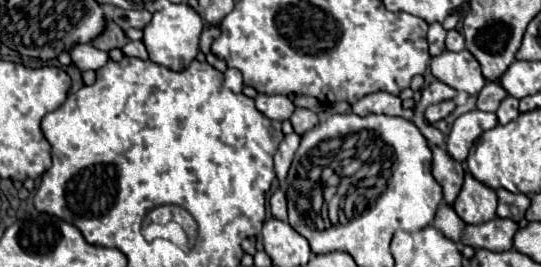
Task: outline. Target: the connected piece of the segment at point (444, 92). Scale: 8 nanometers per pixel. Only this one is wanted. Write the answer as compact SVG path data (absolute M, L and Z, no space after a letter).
M437 80L431 82L427 88L423 88L423 96L421 96L419 104L413 108L413 112L415 112L415 120L423 116L425 108L427 108L429 104L437 104L437 102L443 102L443 100L451 100L455 94L457 94L457 90L449 88L447 84L437 82Z

